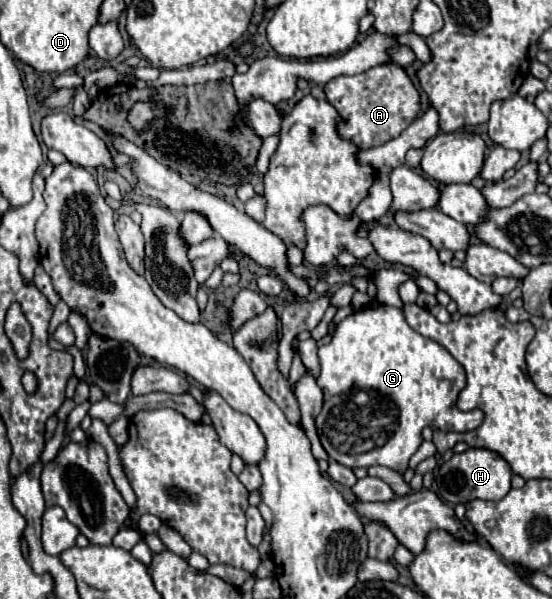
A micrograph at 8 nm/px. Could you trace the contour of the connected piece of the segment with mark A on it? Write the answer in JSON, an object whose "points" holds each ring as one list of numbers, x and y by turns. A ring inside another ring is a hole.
{"points":[[399,65,373,67,359,75,335,77,325,85,327,101,339,111,345,123,339,127,341,137,353,141,359,149,371,149,395,139,419,115,421,99,411,79]]}

